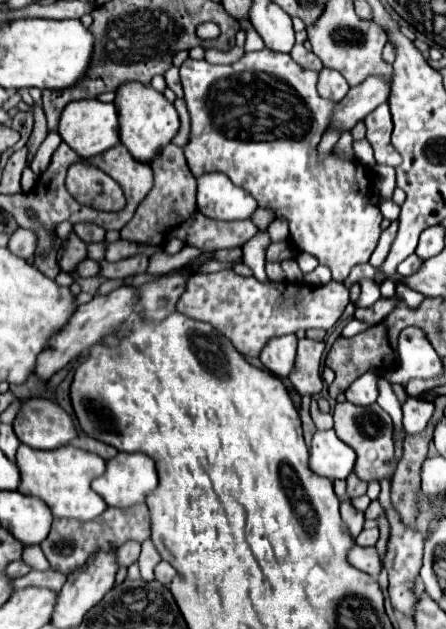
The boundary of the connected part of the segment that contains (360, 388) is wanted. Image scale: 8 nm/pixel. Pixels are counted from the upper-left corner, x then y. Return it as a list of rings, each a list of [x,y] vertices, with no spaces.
[[[366,372],[362,376],[359,376],[347,390],[345,390],[345,398],[351,402],[351,404],[357,404],[357,406],[369,406],[377,400],[379,396],[379,386],[377,386],[377,380],[380,375],[374,372]]]

